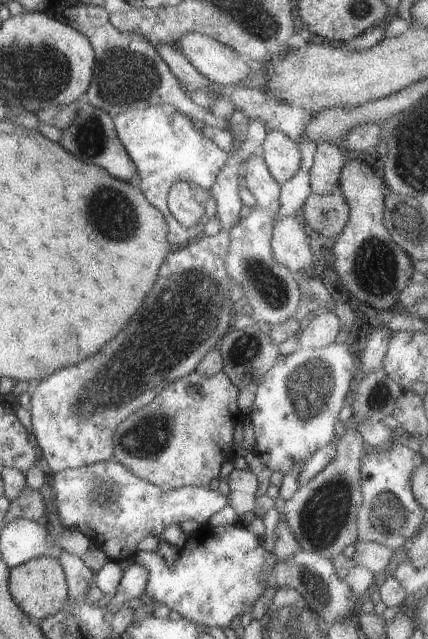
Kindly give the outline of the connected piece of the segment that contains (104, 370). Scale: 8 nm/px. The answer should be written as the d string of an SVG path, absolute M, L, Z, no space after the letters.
M249 120L245 142L237 150L226 152L228 155L225 162L219 169L214 183L208 188L210 196L216 200L214 216L220 218L221 230L214 236L200 234L186 245L172 248L159 266L159 274L151 292L143 298L139 312L131 316L127 328L123 328L119 336L109 340L95 356L89 356L87 360L81 360L79 364L71 368L61 368L59 372L53 372L49 378L41 380L31 392L30 400L25 408L31 414L31 434L35 436L37 446L49 467L48 475L110 459L113 432L121 420L137 408L151 402L167 384L194 372L201 358L225 334L231 320L229 318L231 302L227 294L232 290L232 284L224 269L224 256L229 246L229 227L238 220L239 208L242 205L237 195L239 189L237 178L241 175L238 168L249 154L260 146L265 134L267 130L263 128L263 122Z

